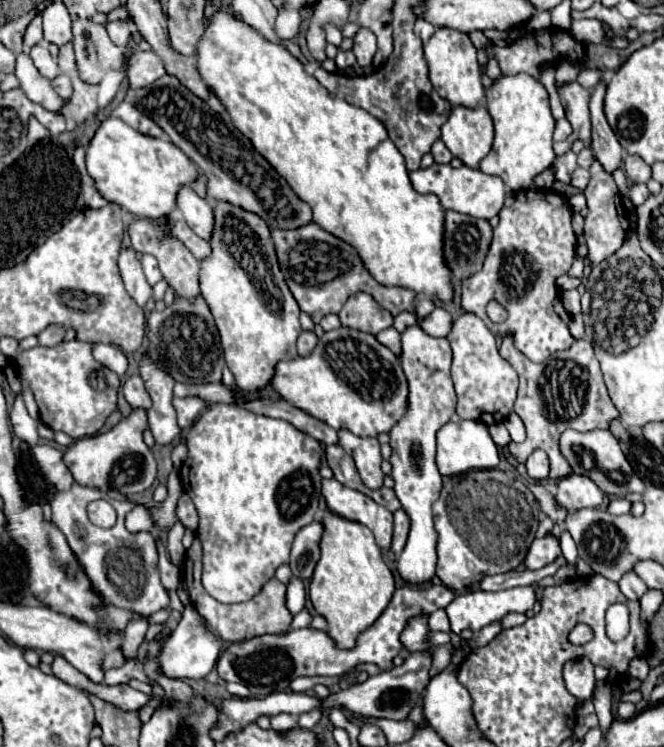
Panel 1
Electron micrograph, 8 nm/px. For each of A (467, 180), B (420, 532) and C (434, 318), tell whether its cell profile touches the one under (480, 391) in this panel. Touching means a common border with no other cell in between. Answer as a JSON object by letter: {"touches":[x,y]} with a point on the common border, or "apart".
{"A":"apart","B":{"touches":[451,376]},"C":{"touches":[450,328]}}

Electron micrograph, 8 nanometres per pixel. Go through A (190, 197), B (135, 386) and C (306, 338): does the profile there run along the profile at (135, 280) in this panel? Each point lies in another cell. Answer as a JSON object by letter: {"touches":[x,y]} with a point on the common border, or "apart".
{"A":"apart","B":"apart","C":"apart"}

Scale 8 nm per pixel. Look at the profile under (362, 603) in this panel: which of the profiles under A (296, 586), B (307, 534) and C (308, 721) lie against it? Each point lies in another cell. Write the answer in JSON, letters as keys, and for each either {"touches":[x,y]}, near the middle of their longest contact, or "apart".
{"A":{"touches":[307,594]},"B":{"touches":[320,550]},"C":"apart"}

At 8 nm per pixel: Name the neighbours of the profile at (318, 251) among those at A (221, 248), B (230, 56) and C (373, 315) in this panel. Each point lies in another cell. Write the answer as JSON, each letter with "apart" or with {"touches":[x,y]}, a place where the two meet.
{"A":{"touches":[283,273]},"B":{"touches":[362,260]},"C":{"touches":[374,301]}}

